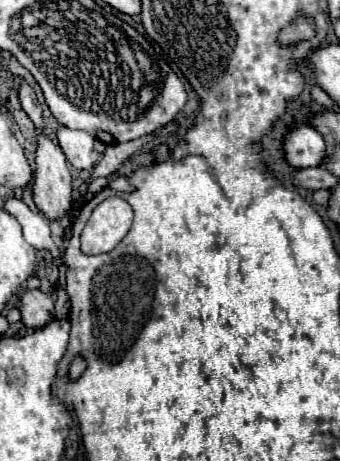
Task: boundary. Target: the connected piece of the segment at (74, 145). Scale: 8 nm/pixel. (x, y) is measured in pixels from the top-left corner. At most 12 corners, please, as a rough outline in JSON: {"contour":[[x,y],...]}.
{"contour":[[59,128],[57,140],[77,170],[93,170],[99,152],[85,130]]}

